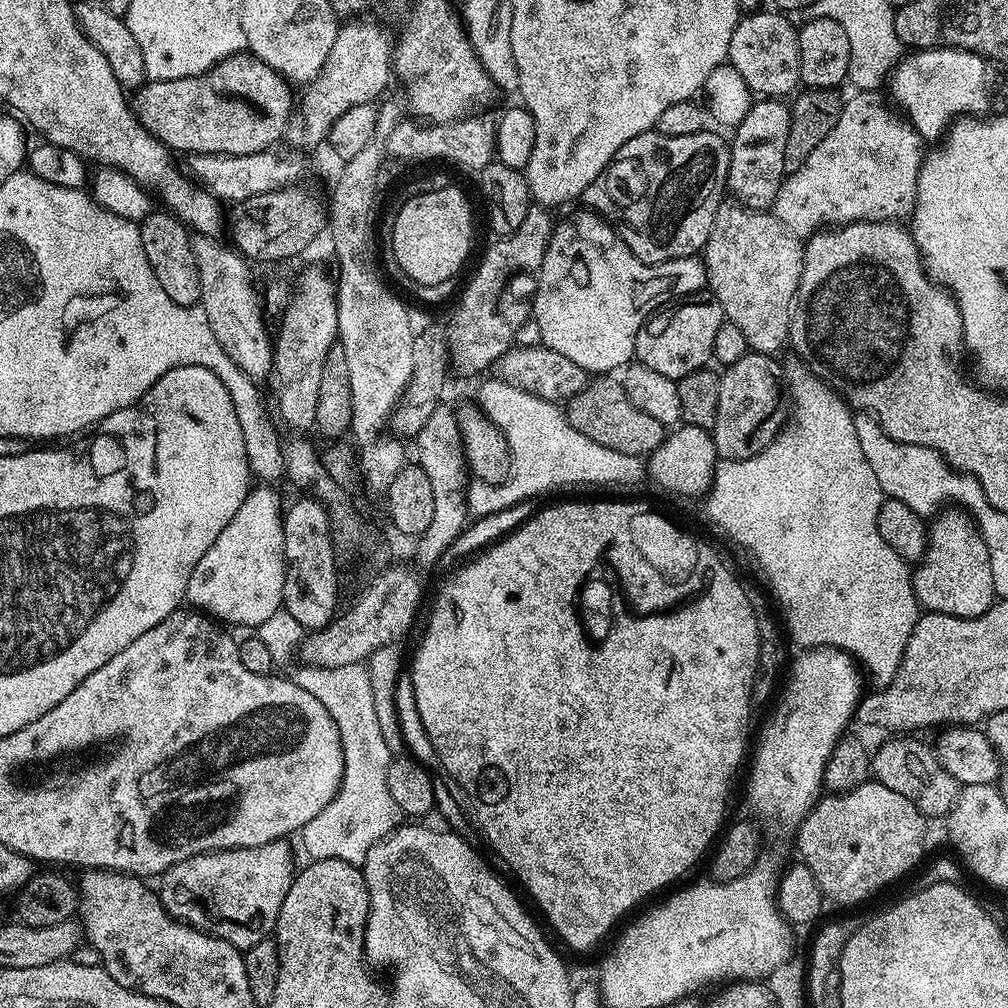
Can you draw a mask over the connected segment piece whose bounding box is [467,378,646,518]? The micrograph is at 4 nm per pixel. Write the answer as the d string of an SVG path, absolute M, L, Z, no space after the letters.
M491 379L480 388L478 407L508 443L511 468L501 484L490 485L473 479L467 485L469 517L498 514L523 500L536 498L539 492L548 492L563 484L632 484L640 475L645 475L641 457L598 446L598 442L590 442L586 434L578 434L559 403L539 400L502 379Z

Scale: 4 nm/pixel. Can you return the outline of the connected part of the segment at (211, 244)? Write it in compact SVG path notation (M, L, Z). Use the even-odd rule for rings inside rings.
M193 233L191 250L197 263L200 307L214 330L214 338L247 376L261 378L273 371L274 340L264 325L264 312L250 278L249 263L214 236Z

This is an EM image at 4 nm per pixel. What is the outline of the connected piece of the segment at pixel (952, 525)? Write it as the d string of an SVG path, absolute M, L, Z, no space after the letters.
M944 510L931 521L924 559L912 572L912 589L921 609L947 616L981 616L997 599L986 542L966 512Z

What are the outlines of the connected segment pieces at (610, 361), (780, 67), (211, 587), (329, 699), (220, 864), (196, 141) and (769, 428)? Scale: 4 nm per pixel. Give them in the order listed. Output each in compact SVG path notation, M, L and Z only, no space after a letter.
M591 210L584 211L573 220L564 220L561 224L559 221L553 227L542 266L534 280L536 297L530 303L530 312L544 339L541 340L543 347L558 350L558 354L570 358L570 362L578 362L578 366L590 374L612 374L617 371L615 368L623 369L635 357L638 330L653 312L673 298L687 298L699 293L708 279L704 261L700 258L687 261L688 284L684 284L679 260L669 260L667 264L647 264L645 260L639 260L603 216Z
M757 10L741 15L734 26L734 34L730 34L730 50L727 63L732 65L746 82L748 89L760 98L788 98L801 87L800 83L800 51L798 38L800 37L797 25L791 24L789 17L780 10Z
M256 486L249 491L248 497L238 506L238 514L230 518L230 526L218 534L214 546L202 554L198 566L190 574L188 583L187 603L193 609L207 614L217 622L228 624L241 624L244 630L259 629L270 614L274 614L283 605L283 580L284 580L284 544L282 506L280 496L272 486Z
M363 663L351 664L345 668L300 666L300 669L294 673L294 679L298 686L302 686L302 690L314 694L314 698L318 698L322 706L326 706L326 714L334 718L344 755L344 773L340 788L336 791L333 800L324 807L322 814L314 814L314 818L306 822L302 830L304 848L309 852L312 860L338 858L342 862L363 865L370 849L382 838L389 836L395 828L399 828L402 823L402 813L398 802L394 802L390 789L386 787L386 774L394 753L390 750L390 746L386 746L386 738L382 738L382 729L378 726L378 713L374 710L374 690L370 687L370 674Z
M287 839L275 840L257 848L221 848L219 852L203 852L192 856L189 860L170 866L162 873L158 880L159 898L168 900L165 909L167 911L172 908L170 915L180 912L180 918L192 916L192 920L196 920L192 927L208 924L208 930L216 928L216 936L224 932L221 937L223 940L238 949L247 950L275 929L276 919L282 910L282 902L286 902L286 894L290 890L294 875L292 848L288 843Z
M241 52L221 60L200 76L182 77L177 80L153 80L145 83L134 96L134 111L140 124L154 138L158 138L173 153L218 154L241 156L266 152L276 139L285 135L289 117L294 111L293 89L289 81L257 57Z
M749 350L738 362L727 365L720 376L718 414L710 429L720 460L754 458L776 440L790 412L786 407L786 384L777 361L761 352Z

